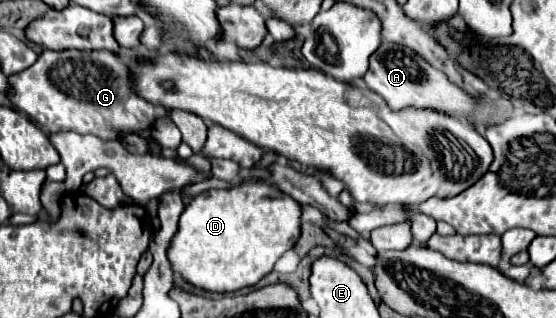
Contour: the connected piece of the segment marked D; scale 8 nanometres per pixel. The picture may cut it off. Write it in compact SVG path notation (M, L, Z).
M264 180L230 190L204 190L180 214L176 236L168 246L168 260L174 274L206 292L224 294L254 286L296 244L300 216L300 204Z

